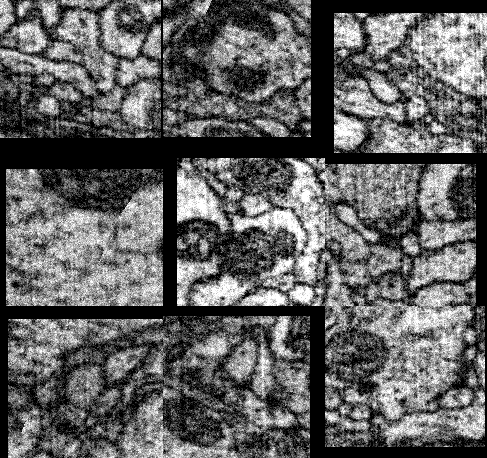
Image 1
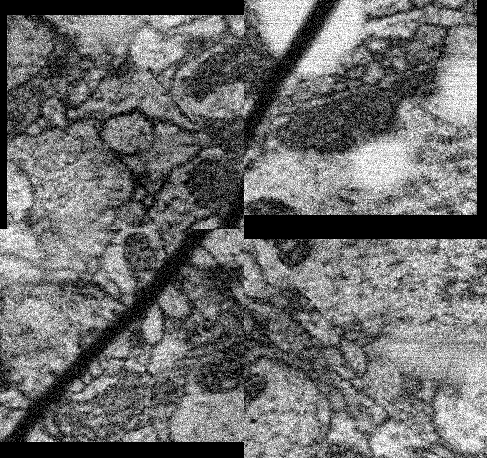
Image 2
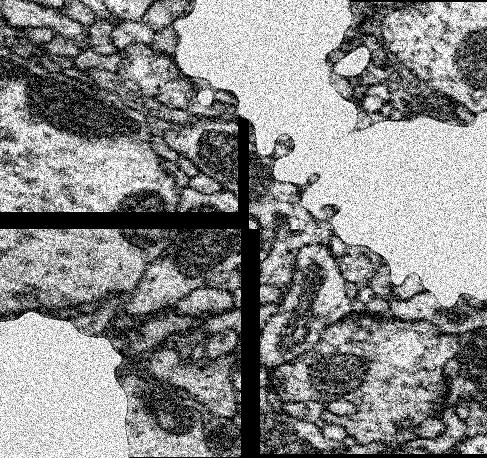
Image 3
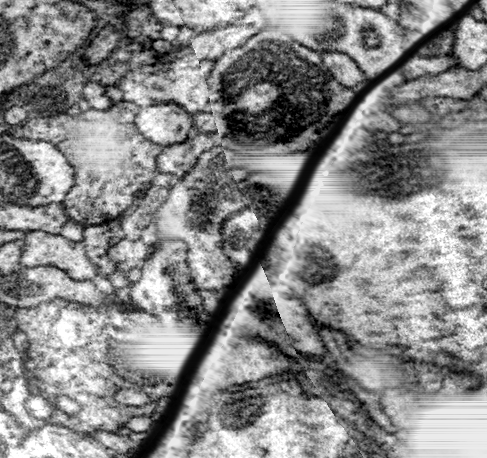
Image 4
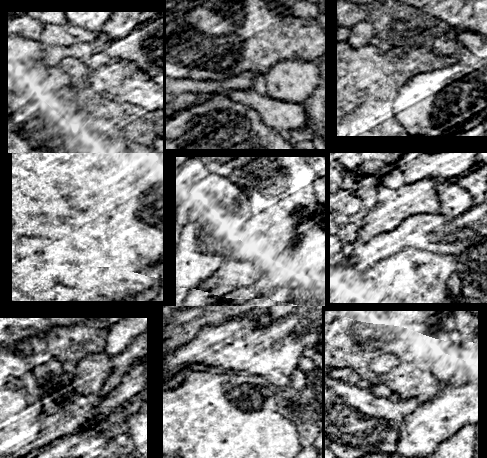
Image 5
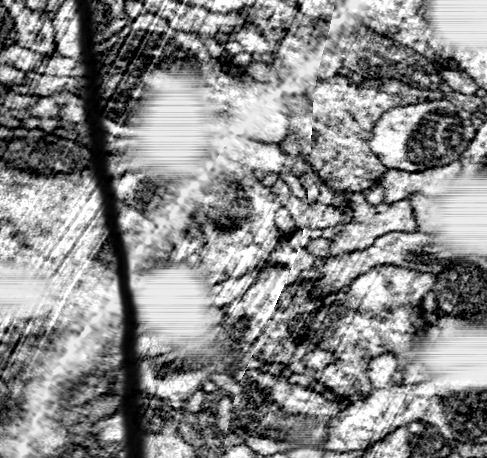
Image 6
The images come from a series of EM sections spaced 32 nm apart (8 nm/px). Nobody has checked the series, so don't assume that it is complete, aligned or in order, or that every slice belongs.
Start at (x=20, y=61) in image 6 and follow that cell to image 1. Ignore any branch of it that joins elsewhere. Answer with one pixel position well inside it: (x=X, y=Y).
(x=28, y=36)

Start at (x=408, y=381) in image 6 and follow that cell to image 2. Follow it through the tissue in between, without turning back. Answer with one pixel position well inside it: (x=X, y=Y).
(x=12, y=399)

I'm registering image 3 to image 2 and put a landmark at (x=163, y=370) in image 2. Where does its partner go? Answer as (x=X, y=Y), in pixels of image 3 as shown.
(x=224, y=417)

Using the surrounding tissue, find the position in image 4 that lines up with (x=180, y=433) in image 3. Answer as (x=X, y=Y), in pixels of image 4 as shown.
(x=234, y=427)

